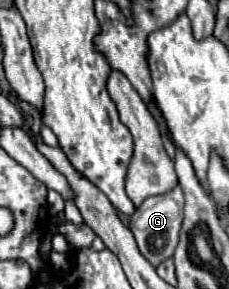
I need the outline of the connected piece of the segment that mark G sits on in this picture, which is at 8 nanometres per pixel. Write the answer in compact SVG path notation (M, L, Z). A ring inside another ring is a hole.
M177 186L173 192L169 192L165 196L151 196L147 200L143 200L143 204L131 216L129 230L133 232L133 236L137 240L139 252L149 260L149 264L153 268L157 268L161 262L171 258L175 252L175 246L179 242L181 222L183 222L183 202L185 200L181 196L181 188Z

